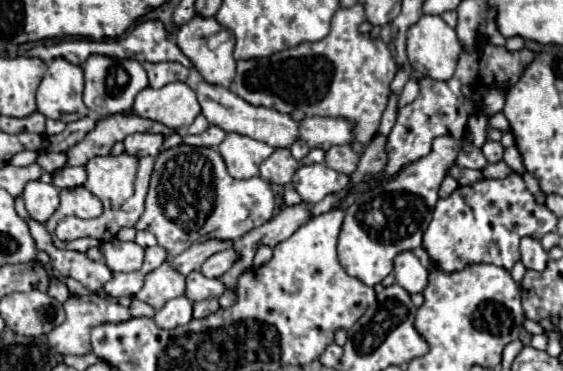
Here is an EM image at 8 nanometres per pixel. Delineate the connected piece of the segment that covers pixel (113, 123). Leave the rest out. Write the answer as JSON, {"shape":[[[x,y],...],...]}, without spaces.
{"shape":[[[133,111],[101,117],[97,121],[97,127],[93,127],[93,131],[89,131],[89,135],[85,135],[81,143],[73,145],[67,151],[69,155],[67,167],[85,165],[91,157],[97,157],[97,155],[109,155],[113,143],[123,141],[127,135],[133,135],[133,133],[161,133],[167,137],[171,129],[167,129],[157,121],[141,119],[139,115],[133,115]]]}

